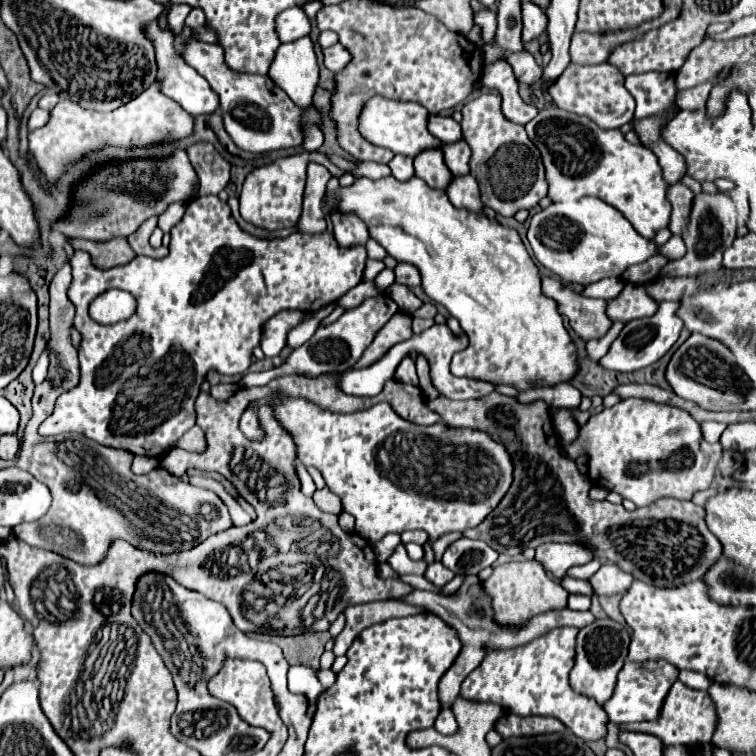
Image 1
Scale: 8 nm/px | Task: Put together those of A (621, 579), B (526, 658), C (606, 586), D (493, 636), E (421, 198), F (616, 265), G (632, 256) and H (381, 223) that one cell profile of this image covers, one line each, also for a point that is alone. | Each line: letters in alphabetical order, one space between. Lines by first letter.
A C
B
D
E H
F G

